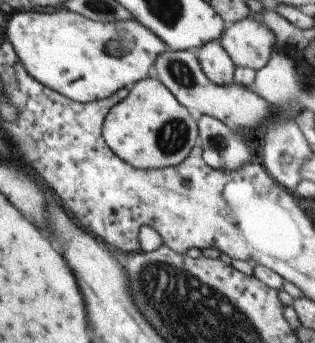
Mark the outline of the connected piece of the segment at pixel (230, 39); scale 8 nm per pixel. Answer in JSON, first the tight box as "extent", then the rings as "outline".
{"extent":[219,18,278,70],"outline":[[[247,18],[226,27],[219,38],[235,66],[260,70],[278,48],[276,34],[262,22]]]}

